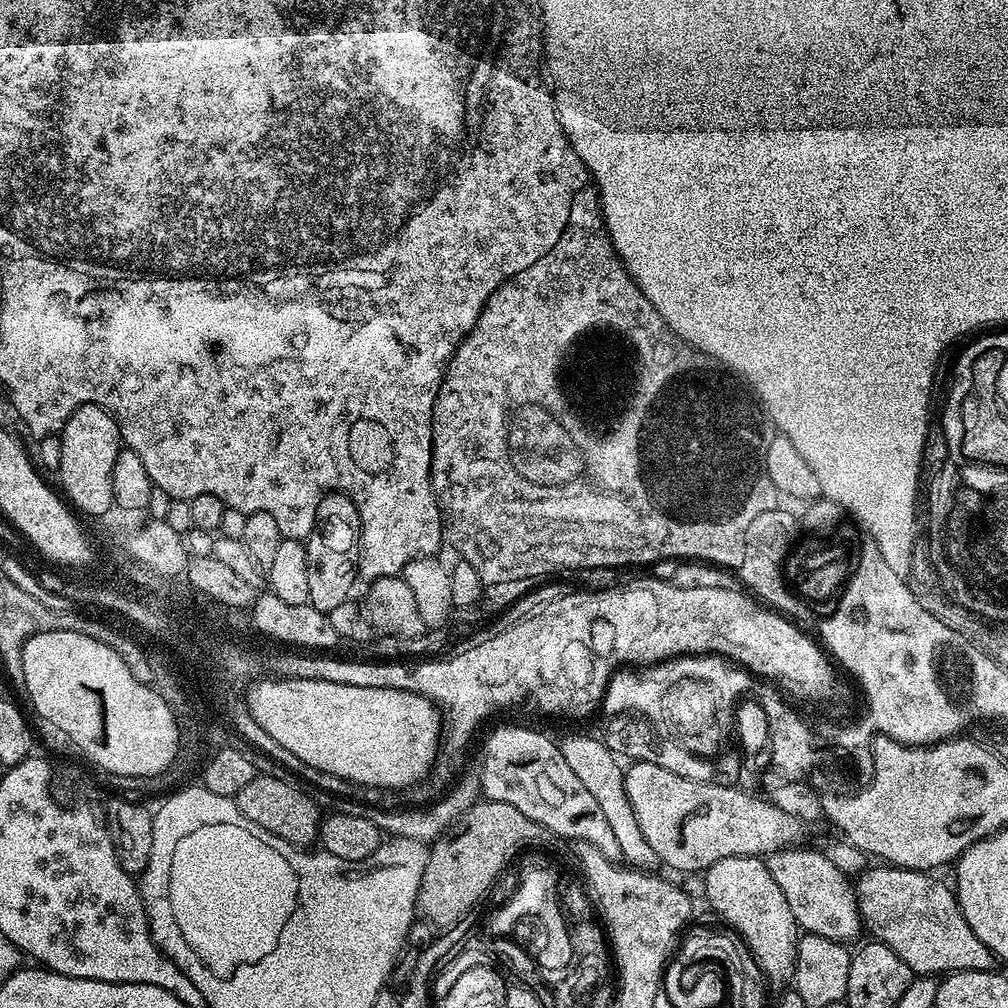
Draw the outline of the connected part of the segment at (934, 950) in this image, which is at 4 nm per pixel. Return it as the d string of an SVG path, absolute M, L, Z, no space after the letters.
M895 866L869 867L861 872L855 881L856 901L860 904L860 914L863 923L873 932L875 939L885 944L913 973L922 976L933 974L947 974L949 972L965 972L966 970L978 970L990 972L997 967L996 955L970 930L966 918L960 909L960 901L956 899L956 893L948 888L940 880L935 880L935 875L928 872L916 872L912 868L898 868Z

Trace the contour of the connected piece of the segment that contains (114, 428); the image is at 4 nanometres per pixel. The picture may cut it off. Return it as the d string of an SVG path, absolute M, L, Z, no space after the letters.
M83 404L70 414L58 433L61 440L61 464L58 471L63 495L77 513L103 518L113 508L112 471L122 450L120 427L116 418L96 404Z

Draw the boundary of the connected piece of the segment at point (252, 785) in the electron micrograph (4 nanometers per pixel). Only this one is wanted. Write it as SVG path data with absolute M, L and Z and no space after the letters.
M257 775L235 796L238 810L258 826L288 844L308 850L317 843L322 823L322 811L300 788L287 784L287 779Z

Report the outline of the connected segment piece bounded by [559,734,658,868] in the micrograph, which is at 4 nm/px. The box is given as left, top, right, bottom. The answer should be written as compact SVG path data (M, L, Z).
M570 734L564 740L559 741L563 758L570 770L574 771L582 786L590 791L598 801L606 822L614 833L614 838L618 839L618 846L621 857L633 867L648 868L652 863L657 863L656 851L645 840L638 824L637 816L633 810L629 796L626 794L624 782L624 768L621 761L614 752L609 750L603 739L599 737L586 736L584 734Z

